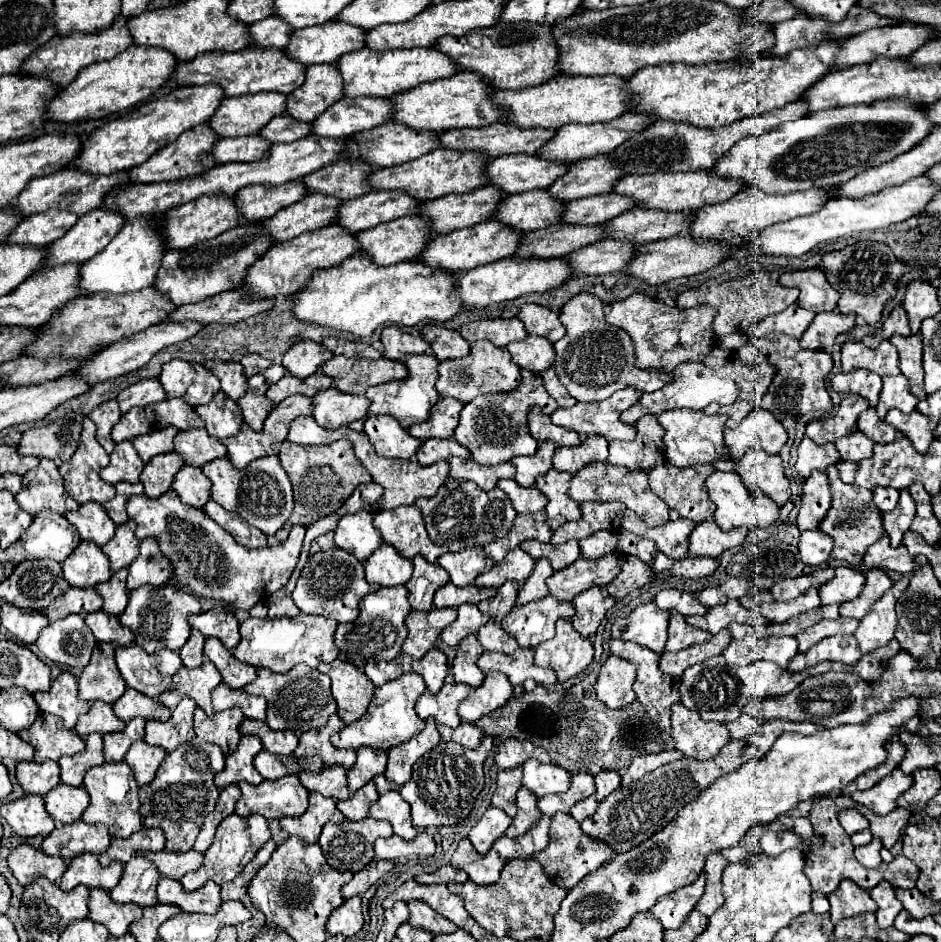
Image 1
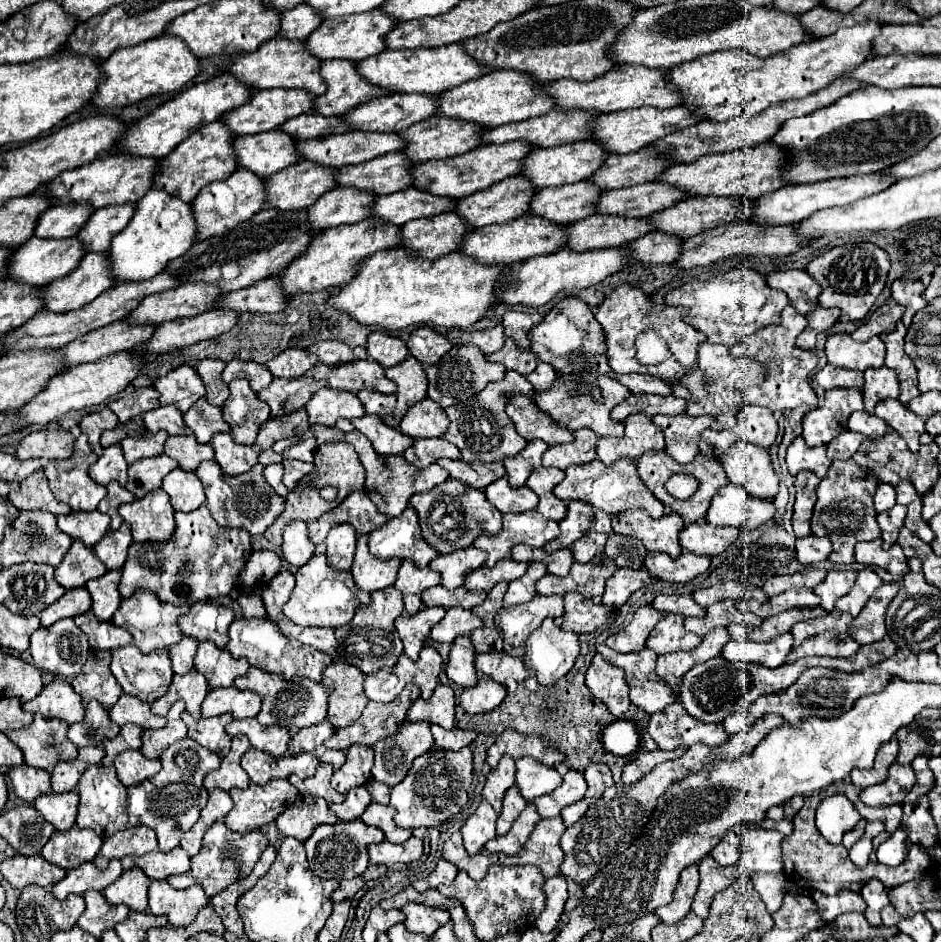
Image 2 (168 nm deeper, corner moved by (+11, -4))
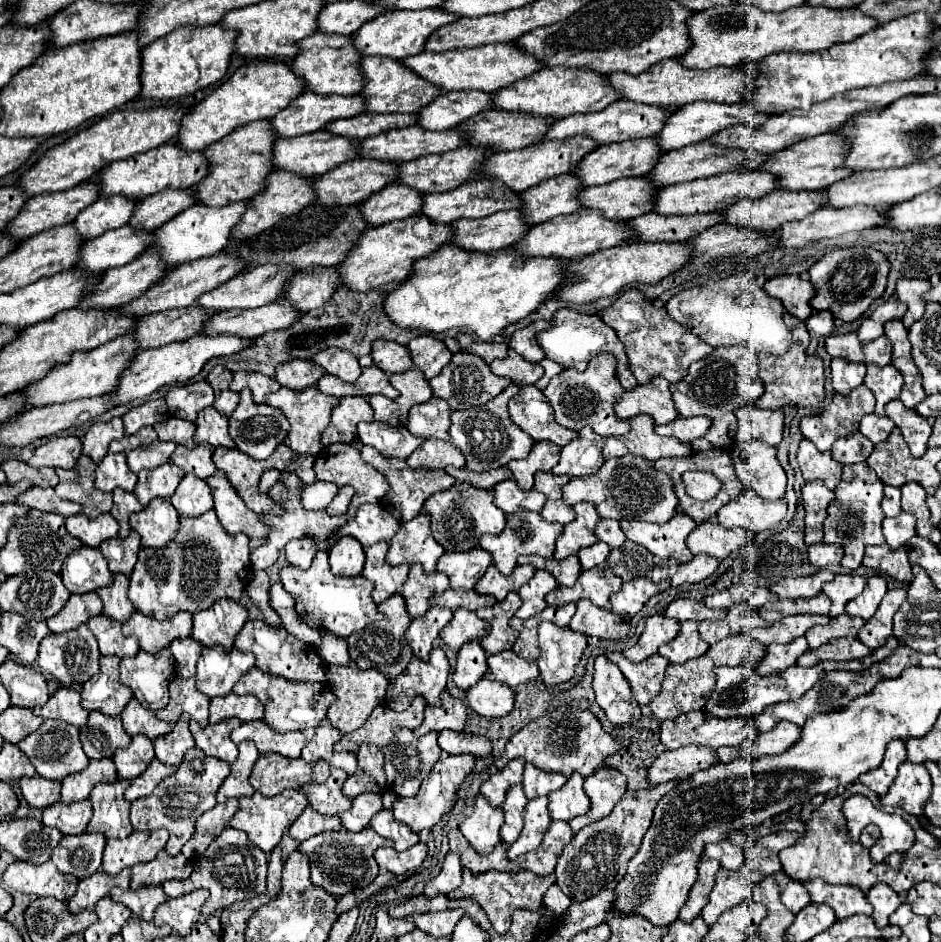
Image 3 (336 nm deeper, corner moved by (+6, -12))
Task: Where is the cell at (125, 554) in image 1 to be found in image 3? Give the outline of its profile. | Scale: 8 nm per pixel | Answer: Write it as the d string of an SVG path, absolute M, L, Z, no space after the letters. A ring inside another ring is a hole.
M132 531L126 539L114 537L114 539L108 539L100 545L102 555L110 563L110 571L124 573L124 575L132 573L132 569L136 565L138 549L140 549L140 535L136 531Z

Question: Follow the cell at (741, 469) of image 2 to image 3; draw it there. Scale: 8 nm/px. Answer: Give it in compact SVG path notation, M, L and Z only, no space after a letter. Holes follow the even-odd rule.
M762 441L738 443L730 449L738 479L764 499L782 499L786 491L786 473L776 459L776 447Z

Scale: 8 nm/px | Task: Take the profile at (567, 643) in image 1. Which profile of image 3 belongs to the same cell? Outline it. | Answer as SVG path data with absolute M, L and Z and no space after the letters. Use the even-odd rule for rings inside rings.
M542 621L538 625L538 645L540 657L536 663L544 685L558 685L574 677L576 665L586 649L586 635Z

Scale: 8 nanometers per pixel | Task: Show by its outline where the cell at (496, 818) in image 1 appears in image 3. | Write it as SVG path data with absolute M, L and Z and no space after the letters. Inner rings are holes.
M478 795L474 803L474 811L464 823L460 825L462 835L470 841L470 845L480 853L490 853L502 839L500 839L500 825L504 821L504 813L488 805L488 801Z

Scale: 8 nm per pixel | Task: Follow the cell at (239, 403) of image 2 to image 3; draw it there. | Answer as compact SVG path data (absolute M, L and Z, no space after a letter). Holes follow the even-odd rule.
M242 389L240 391L240 403L236 407L236 411L230 415L230 435L236 441L236 447L250 455L252 459L266 459L272 455L272 451L276 449L278 443L284 441L286 433L288 433L288 421L284 417L284 413L280 409L274 409L270 405L264 403L254 403L250 389Z

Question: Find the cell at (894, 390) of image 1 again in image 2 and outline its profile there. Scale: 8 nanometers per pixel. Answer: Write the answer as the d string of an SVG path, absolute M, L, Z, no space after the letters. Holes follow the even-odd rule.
M889 367L881 369L867 369L863 383L863 397L865 397L865 411L873 413L875 405L883 399L897 399L899 397L899 379L897 373Z

